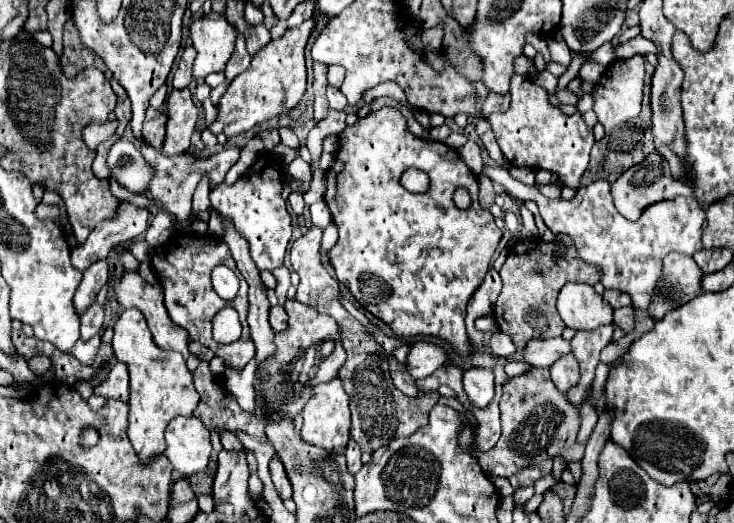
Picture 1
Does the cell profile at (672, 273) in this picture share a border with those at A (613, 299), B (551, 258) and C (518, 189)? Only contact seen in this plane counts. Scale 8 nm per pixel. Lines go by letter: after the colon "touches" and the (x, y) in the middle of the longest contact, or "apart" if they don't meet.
A: apart
B: apart
C: touches (660, 271)

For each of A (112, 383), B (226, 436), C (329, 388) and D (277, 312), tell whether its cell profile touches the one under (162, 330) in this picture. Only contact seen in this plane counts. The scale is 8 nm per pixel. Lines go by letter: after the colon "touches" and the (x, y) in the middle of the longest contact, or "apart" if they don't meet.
A: apart
B: apart
C: apart
D: apart

